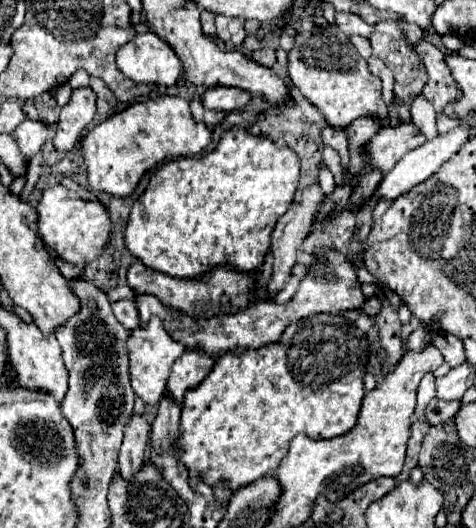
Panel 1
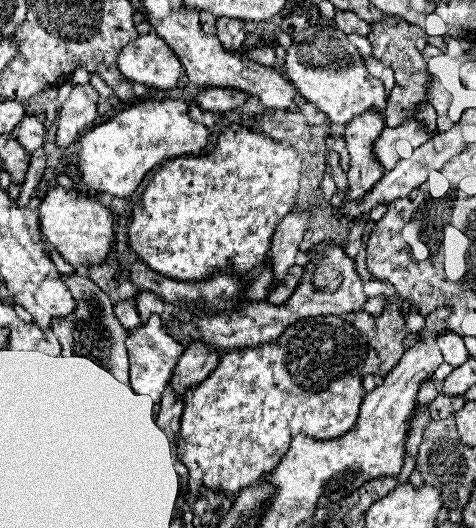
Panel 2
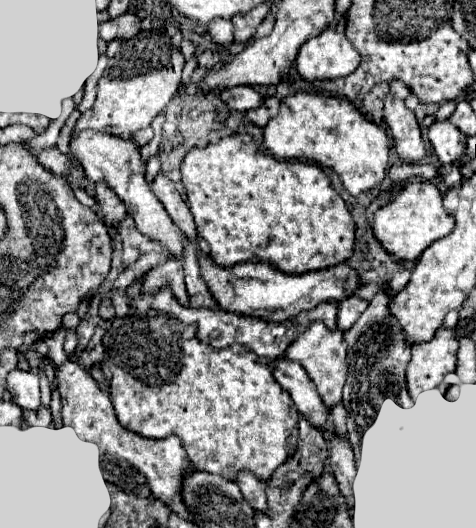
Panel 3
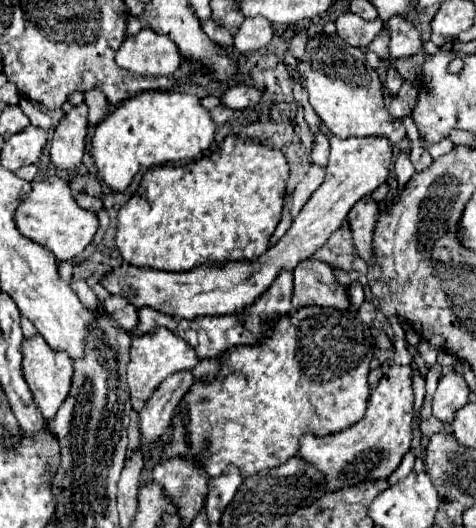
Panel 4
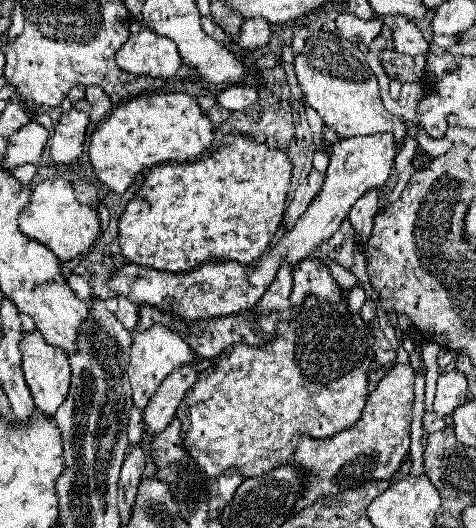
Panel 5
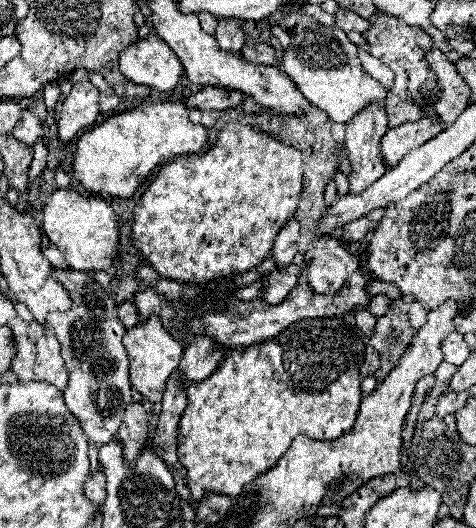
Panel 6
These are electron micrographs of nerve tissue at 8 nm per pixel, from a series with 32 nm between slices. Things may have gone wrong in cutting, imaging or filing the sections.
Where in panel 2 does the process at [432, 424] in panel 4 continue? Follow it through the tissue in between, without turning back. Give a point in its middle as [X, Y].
[442, 408]

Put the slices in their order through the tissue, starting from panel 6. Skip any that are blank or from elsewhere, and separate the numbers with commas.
6, 2, 1, 3, 5, 4

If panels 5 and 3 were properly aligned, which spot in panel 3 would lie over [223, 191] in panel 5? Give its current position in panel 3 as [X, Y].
[252, 191]

